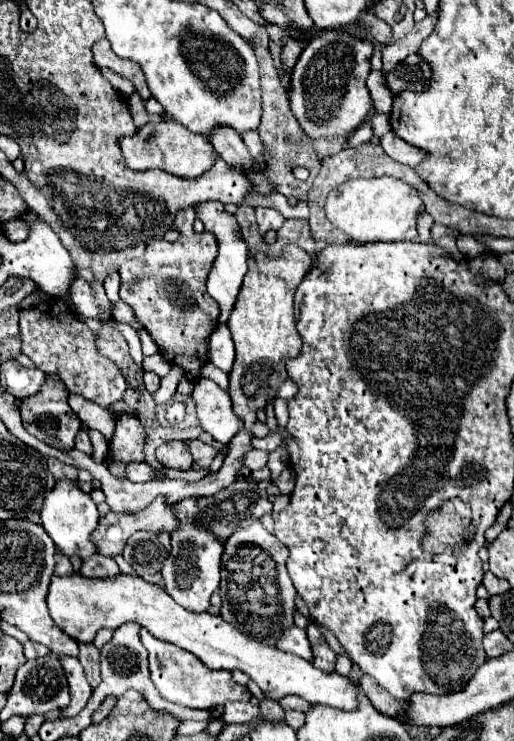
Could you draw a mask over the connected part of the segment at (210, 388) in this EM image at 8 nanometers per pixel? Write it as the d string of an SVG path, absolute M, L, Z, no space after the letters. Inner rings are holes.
M198 379L194 385L194 403L198 403L198 421L216 441L226 445L240 429L240 419L234 417L226 389L212 379Z

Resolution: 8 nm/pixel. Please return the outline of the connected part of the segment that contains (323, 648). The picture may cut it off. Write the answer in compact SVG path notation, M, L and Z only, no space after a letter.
M310 623L306 627L306 633L308 633L308 639L310 639L312 651L314 651L312 665L318 667L318 669L322 669L322 671L334 671L334 667L336 667L336 653L326 643L320 627L316 623Z

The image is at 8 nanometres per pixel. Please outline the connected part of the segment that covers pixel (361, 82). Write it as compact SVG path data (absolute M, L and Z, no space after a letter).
M322 31L304 47L290 75L292 85L288 99L296 121L310 139L348 139L360 127L360 123L372 109L366 89L370 57L370 43L350 35L334 35L332 31Z

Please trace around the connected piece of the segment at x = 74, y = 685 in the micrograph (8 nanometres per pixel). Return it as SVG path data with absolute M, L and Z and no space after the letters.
M60 657L60 663L62 663L62 669L66 673L68 687L70 687L70 705L62 713L62 717L74 717L88 703L88 699L92 695L92 689L88 685L86 677L84 677L84 671L82 671L82 665L80 665L78 659L74 659L74 657Z

